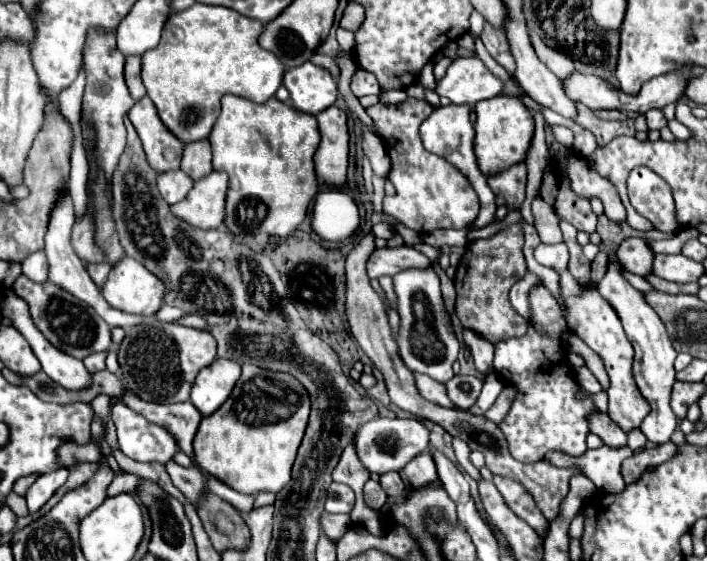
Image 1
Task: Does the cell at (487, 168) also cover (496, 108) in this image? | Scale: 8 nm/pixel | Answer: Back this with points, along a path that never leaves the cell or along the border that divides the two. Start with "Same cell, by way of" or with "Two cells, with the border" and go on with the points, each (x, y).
Same cell, by way of (488, 137)

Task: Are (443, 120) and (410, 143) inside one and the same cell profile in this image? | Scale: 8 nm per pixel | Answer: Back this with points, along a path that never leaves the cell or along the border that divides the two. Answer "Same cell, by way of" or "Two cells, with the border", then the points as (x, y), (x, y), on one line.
Two cells, with the border (436, 108), (418, 128), (423, 147), (429, 153), (438, 155), (446, 159), (452, 166), (457, 167), (469, 179), (477, 194)

